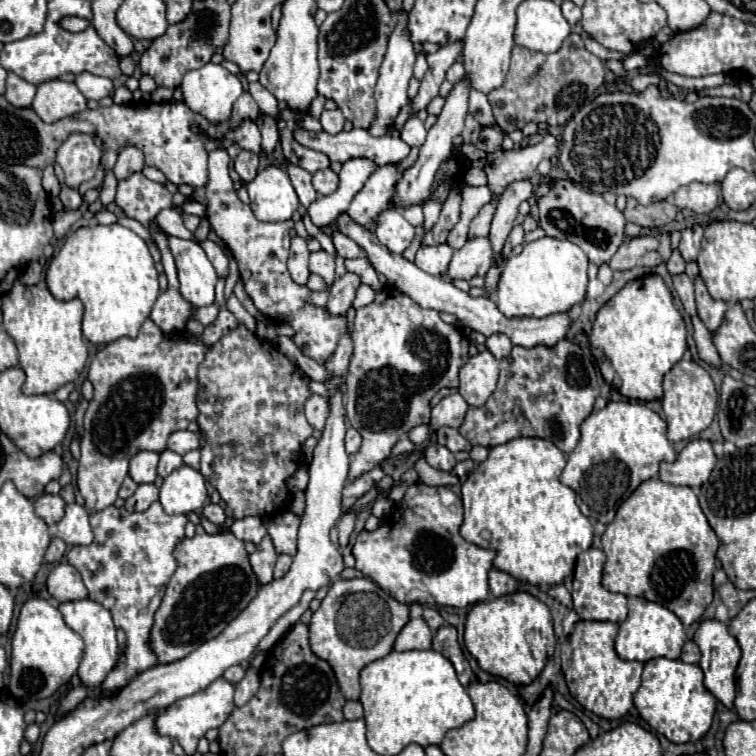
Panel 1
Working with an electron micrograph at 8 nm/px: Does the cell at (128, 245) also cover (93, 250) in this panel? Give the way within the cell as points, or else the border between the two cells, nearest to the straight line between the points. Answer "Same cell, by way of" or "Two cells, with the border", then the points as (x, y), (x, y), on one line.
Same cell, by way of (111, 248)

